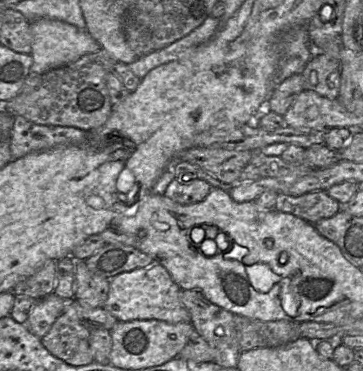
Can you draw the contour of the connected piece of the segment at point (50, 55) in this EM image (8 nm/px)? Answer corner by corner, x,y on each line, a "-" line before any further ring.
40,18
32,21
31,33
33,74
43,74
101,50
87,30
58,20

